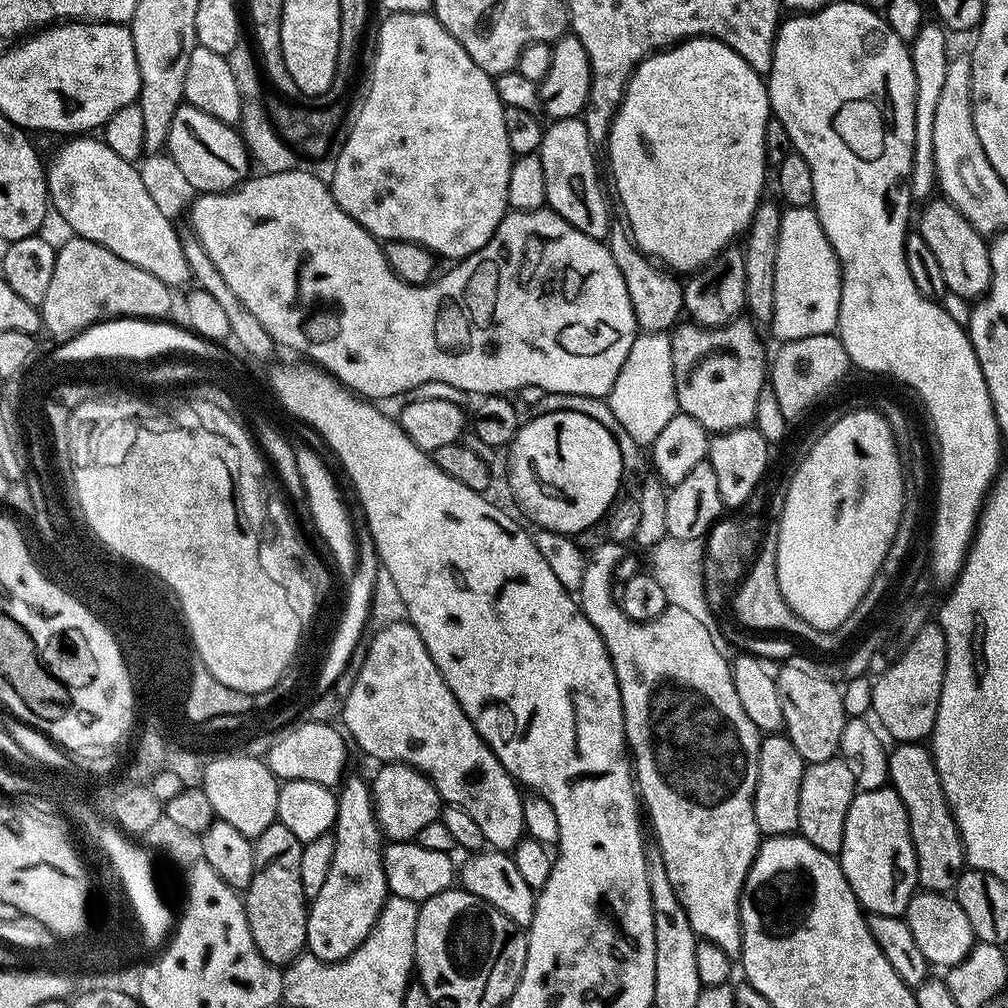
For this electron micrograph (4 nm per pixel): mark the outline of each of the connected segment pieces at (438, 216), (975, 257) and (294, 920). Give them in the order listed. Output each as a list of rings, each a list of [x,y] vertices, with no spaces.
[[[393,12],[383,17],[380,24],[380,37],[376,40],[376,57],[372,60],[372,81],[368,84],[368,97],[348,132],[348,137],[343,137],[338,158],[332,168],[330,187],[336,204],[358,226],[362,226],[368,233],[383,242],[385,240],[401,240],[402,242],[418,242],[418,246],[428,248],[437,258],[448,259],[455,262],[465,256],[474,254],[490,242],[490,238],[498,230],[498,226],[509,211],[506,186],[510,182],[510,166],[514,159],[510,150],[510,142],[506,142],[506,126],[502,123],[502,114],[505,106],[496,93],[496,81],[488,73],[483,72],[466,54],[448,31],[436,20],[435,15],[423,12],[422,14],[398,14]]]
[[[933,198],[921,208],[924,209],[920,212],[918,235],[926,238],[926,246],[930,246],[935,260],[938,261],[945,289],[969,302],[979,300],[988,293],[992,281],[989,241],[978,230],[974,230],[974,226],[970,226],[970,222],[966,222],[963,214],[948,200]]]
[[[279,822],[266,826],[262,834],[254,837],[254,874],[250,878],[242,899],[246,910],[246,922],[250,926],[250,934],[254,938],[254,946],[258,946],[258,954],[266,958],[266,962],[277,966],[287,966],[298,959],[305,951],[308,942],[308,905],[309,897],[302,890],[302,870],[298,865],[302,862],[304,844],[294,838],[294,833],[286,830]]]

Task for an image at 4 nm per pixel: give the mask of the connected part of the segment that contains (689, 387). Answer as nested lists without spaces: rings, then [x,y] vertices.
[[[748,318],[731,320],[721,328],[704,328],[700,324],[684,322],[675,329],[674,336],[678,341],[678,354],[674,355],[676,403],[681,413],[700,422],[709,434],[747,428],[753,423],[758,394],[766,384],[764,344],[756,331],[757,325]]]

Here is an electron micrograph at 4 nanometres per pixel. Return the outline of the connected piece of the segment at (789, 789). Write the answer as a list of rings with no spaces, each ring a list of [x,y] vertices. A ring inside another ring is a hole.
[[[768,734],[760,741],[758,774],[754,790],[754,818],[761,837],[791,836],[799,829],[798,794],[806,763],[786,734]]]

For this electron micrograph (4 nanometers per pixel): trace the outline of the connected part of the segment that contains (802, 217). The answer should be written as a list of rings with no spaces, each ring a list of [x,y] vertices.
[[[815,207],[781,211],[782,230],[778,230],[778,266],[774,274],[774,318],[772,324],[784,324],[785,341],[810,338],[837,331],[842,278],[834,246],[818,222]]]

